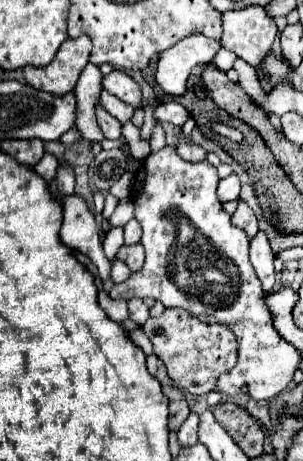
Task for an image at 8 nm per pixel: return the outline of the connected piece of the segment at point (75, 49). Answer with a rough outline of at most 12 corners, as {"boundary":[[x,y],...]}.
{"boundary":[[88,37],[66,39],[46,67],[24,67],[26,83],[70,93],[88,63]]}

